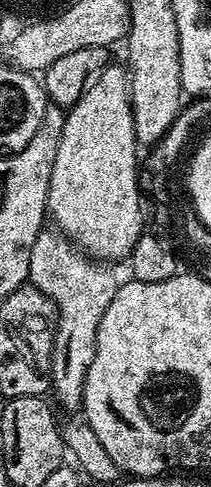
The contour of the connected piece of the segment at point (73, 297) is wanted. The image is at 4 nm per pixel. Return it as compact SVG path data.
M54 227L43 228L37 243L33 243L33 251L29 251L27 281L44 293L57 310L51 343L51 389L67 409L78 410L82 406L85 375L95 354L97 327L121 284L111 269L114 268L110 264L95 260Z

